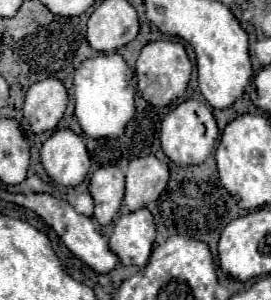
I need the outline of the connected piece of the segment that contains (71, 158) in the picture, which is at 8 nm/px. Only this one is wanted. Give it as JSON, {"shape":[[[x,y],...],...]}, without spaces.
{"shape":[[[60,129],[52,133],[44,141],[40,159],[48,175],[64,187],[82,183],[90,169],[86,141],[82,135],[70,129]]]}

